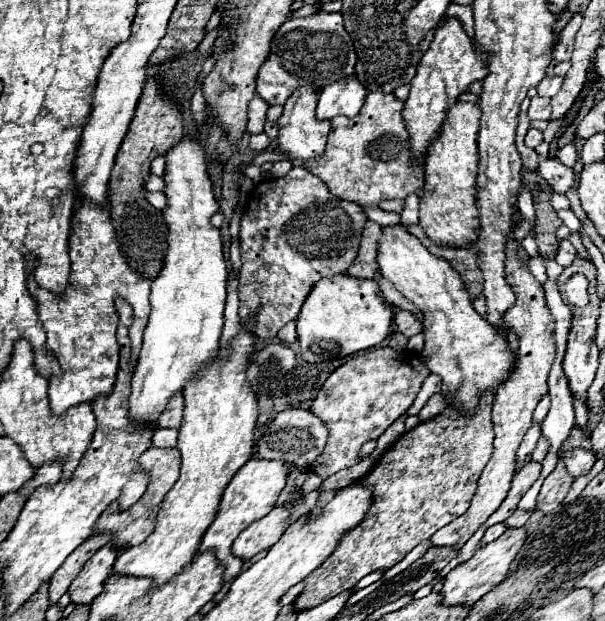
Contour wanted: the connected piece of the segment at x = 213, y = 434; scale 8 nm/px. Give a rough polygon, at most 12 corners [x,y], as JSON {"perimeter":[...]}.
{"perimeter":[[253,326],[183,390],[179,480],[111,574],[167,584],[251,458]]}

